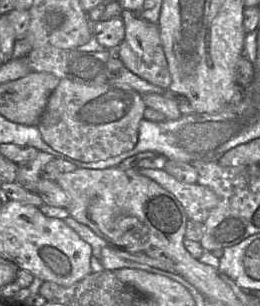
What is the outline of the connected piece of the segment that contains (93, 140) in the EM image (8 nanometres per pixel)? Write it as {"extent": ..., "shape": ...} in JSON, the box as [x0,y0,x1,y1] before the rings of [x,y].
{"extent":[39,79,147,162],"shape":[[[61,79],[39,119],[43,140],[53,149],[82,162],[94,162],[131,150],[147,108],[143,97],[125,83],[84,85]]]}

